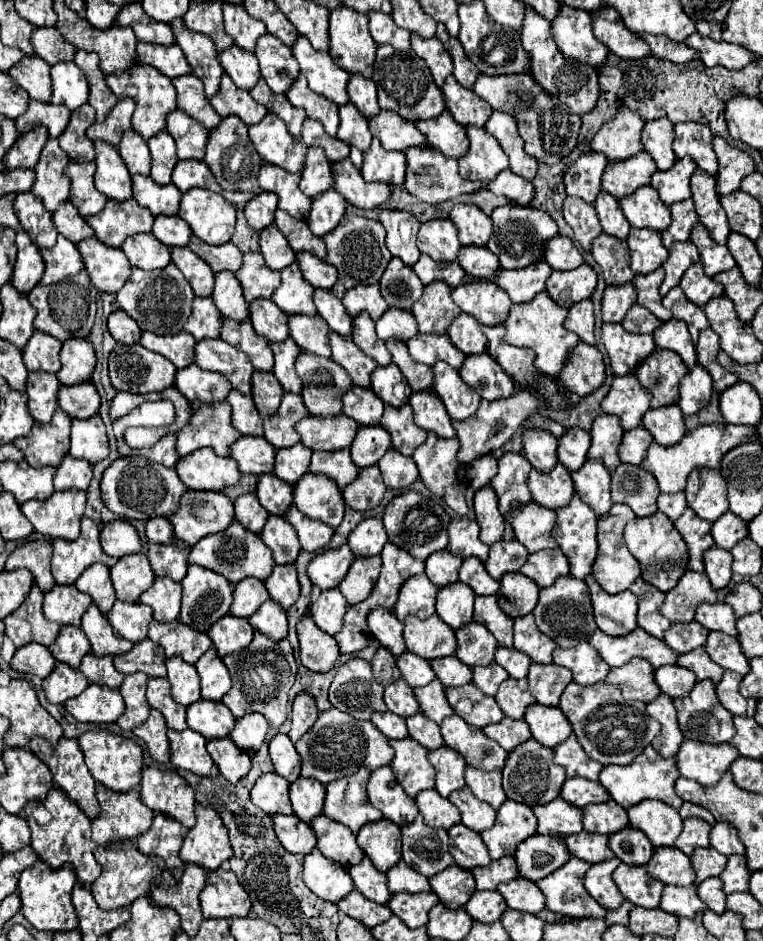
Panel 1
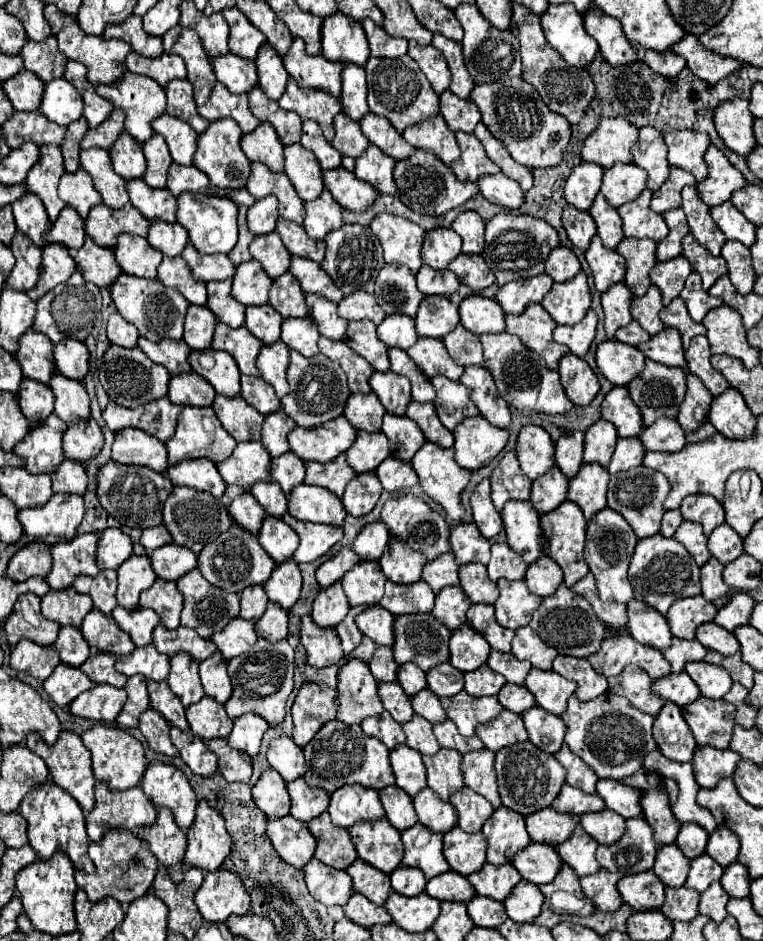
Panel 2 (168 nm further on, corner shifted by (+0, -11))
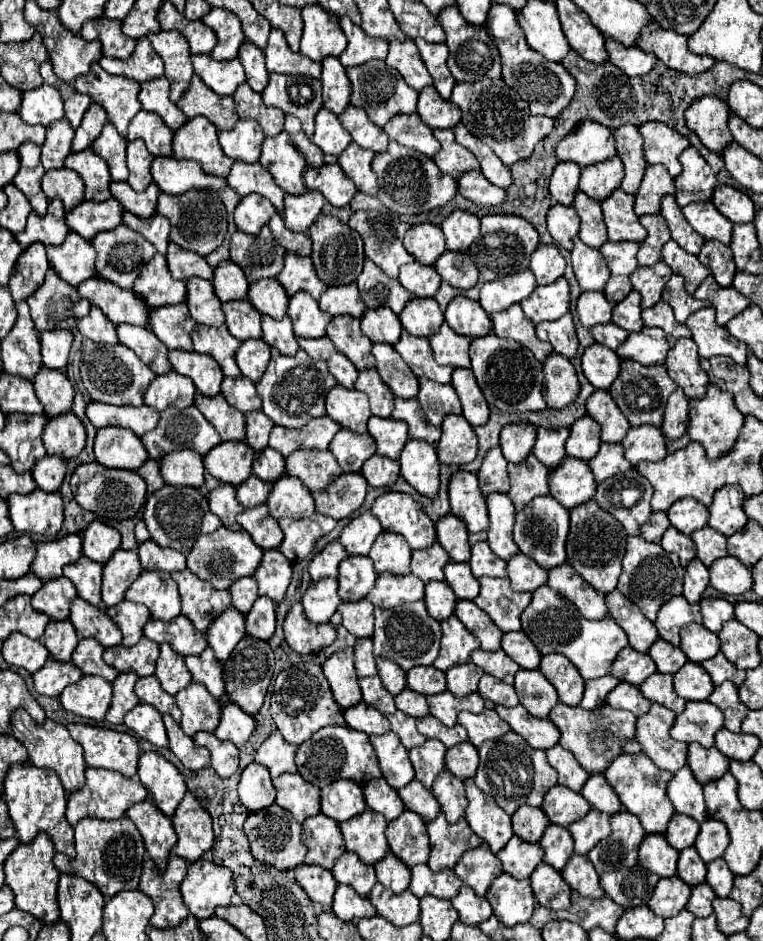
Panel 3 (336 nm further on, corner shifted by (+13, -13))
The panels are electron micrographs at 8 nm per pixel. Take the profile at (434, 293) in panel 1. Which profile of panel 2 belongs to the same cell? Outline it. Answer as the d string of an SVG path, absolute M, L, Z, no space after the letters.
M425 296L415 316L417 334L423 338L443 338L459 324L457 306L443 296Z

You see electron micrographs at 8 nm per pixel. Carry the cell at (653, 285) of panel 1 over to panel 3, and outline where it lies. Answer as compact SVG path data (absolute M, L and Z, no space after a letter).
M632 290L622 302L618 302L612 310L612 322L628 332L640 332L644 322L640 318L642 306L640 306L640 294Z

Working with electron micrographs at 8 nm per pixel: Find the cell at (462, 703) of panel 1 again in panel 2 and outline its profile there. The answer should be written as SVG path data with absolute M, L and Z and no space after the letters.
M465 690L455 696L441 698L441 704L447 718L457 724L463 738L471 738L477 732L479 724L489 724L503 710L497 696L477 698L467 694Z

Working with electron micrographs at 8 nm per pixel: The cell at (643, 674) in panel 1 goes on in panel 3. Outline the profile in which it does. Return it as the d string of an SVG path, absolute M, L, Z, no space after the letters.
M620 682L606 698L606 704L612 708L620 708L620 710L628 710L632 712L636 718L646 714L646 710L650 708L650 700L642 696L640 688L628 684L628 682Z

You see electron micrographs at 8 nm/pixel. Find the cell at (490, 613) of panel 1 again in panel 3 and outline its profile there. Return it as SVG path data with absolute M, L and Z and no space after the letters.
M458 600L454 614L480 640L484 650L494 652L500 648L502 632L494 626L494 622L490 622L488 614L484 610L480 610L472 600Z

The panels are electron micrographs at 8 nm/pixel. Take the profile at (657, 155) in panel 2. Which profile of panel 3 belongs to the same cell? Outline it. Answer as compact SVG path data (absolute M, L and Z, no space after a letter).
M624 124L618 130L614 130L614 140L616 140L618 156L626 168L626 176L620 188L626 194L636 194L646 168L646 160L642 154L642 136L634 124Z

